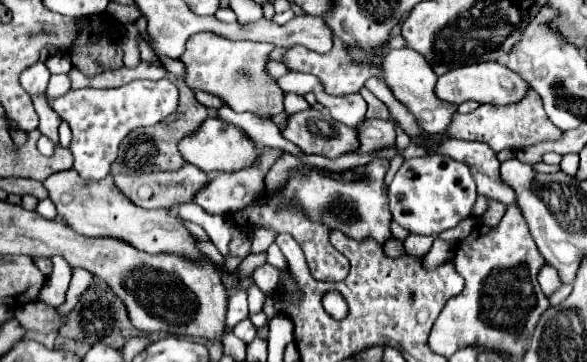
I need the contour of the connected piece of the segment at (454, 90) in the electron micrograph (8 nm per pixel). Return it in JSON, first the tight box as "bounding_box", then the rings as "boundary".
{"bounding_box":[436,61,528,104],"boundary":[[[497,61],[474,62],[470,66],[454,68],[452,72],[446,72],[436,82],[436,96],[446,102],[462,104],[466,100],[476,100],[480,104],[510,104],[524,96],[528,90],[528,84],[509,68]]]}

